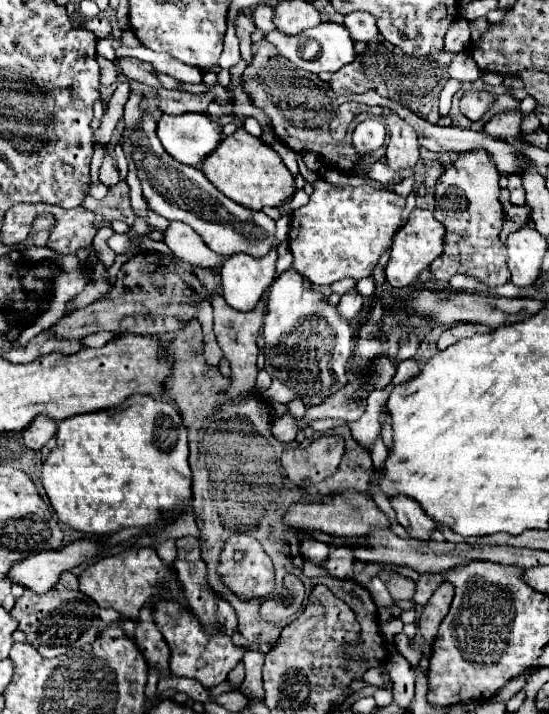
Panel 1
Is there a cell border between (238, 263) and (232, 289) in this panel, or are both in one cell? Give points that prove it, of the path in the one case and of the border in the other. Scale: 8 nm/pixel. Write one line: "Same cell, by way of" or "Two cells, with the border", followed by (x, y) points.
Same cell, by way of (232, 276)

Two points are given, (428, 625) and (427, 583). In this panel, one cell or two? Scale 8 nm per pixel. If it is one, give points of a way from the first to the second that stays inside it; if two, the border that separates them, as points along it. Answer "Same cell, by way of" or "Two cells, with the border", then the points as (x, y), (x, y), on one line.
Two cells, with the border (424, 607), (429, 598), (435, 593), (435, 590), (444, 581)

